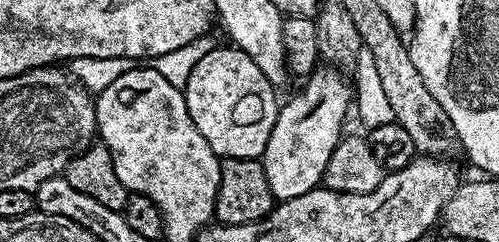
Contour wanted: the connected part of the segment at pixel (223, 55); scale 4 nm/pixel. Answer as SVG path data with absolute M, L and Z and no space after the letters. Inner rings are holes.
M232 45L214 46L203 61L191 71L187 85L183 88L185 92L185 104L192 120L195 121L199 133L203 134L204 140L211 145L212 151L218 158L224 159L261 159L265 154L267 141L271 137L271 129L277 120L279 110L278 92L273 84L267 81L263 69L247 57L238 47Z

